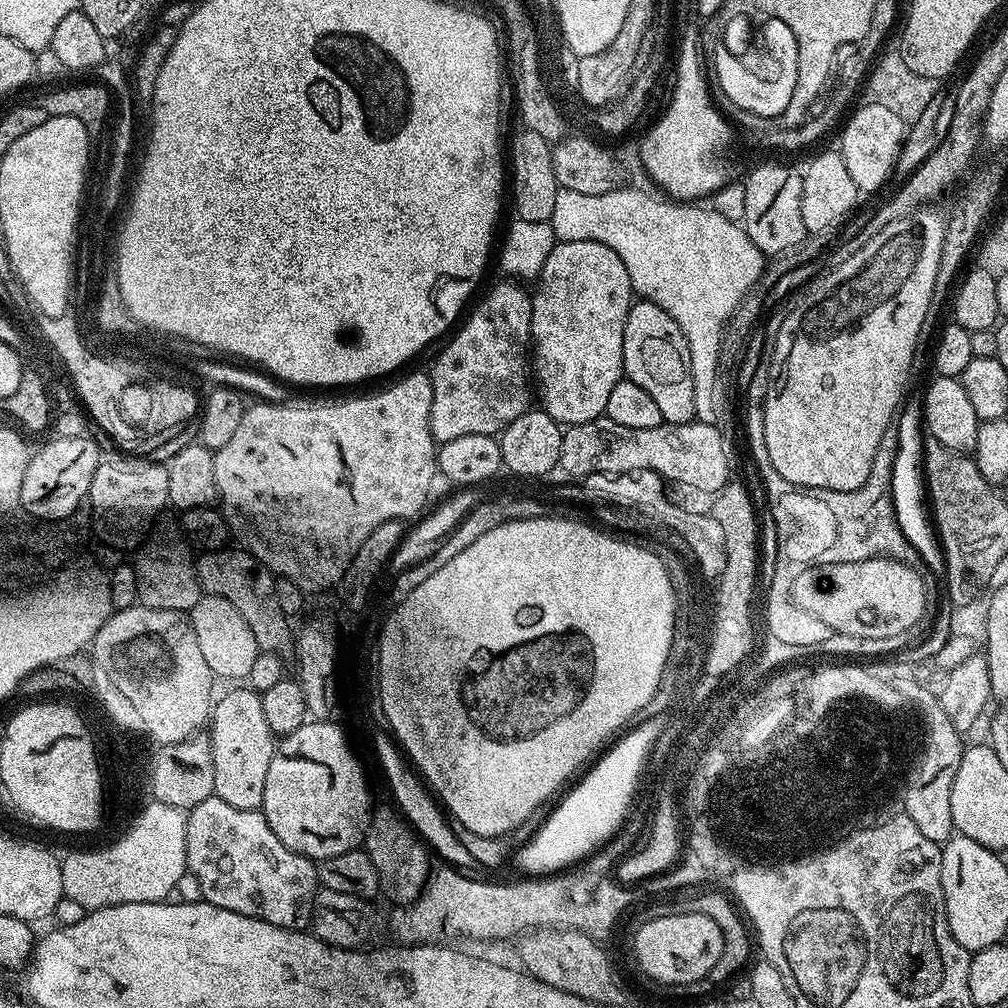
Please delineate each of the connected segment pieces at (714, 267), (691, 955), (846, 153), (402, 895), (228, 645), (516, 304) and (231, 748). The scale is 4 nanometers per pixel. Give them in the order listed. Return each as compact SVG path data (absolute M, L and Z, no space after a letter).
M621 186L618 188L615 188L614 190L610 190L606 194L578 194L577 191L568 190L561 188L560 193L558 194L558 199L554 201L554 214L551 218L551 226L554 230L554 234L556 235L557 241L561 240L597 240L598 242L602 242L606 246L610 246L612 250L616 254L618 254L622 258L622 262L626 266L626 274L630 274L630 282L632 283L632 290L633 293L637 297L643 298L645 300L649 300L650 302L654 302L658 306L662 306L662 310L666 310L666 314L670 314L672 318L674 318L674 322L678 322L678 326L682 326L682 332L686 334L686 342L688 343L688 349L690 350L690 370L694 374L694 398L696 399L696 420L699 421L701 424L714 424L719 425L721 423L720 419L724 416L724 392L722 389L719 388L718 385L716 385L716 379L720 376L720 371L722 371L722 365L720 362L720 346L724 342L724 329L728 327L728 322L731 320L732 315L736 313L736 309L739 308L740 304L743 300L747 297L748 293L753 291L757 287L756 283L759 282L760 276L761 280L762 277L765 275L766 272L766 257L763 252L760 252L758 250L758 246L754 246L754 242L750 242L750 238L747 236L746 233L744 233L743 227L739 223L736 224L732 220L727 220L726 217L723 216L720 212L715 212L712 208L700 208L704 206L697 206L695 203L692 202L673 202L671 199L668 198L661 198L659 195L651 196L648 192L643 192L640 188L628 188L629 186Z
M691 910L672 912L669 916L656 916L648 920L636 932L636 960L639 971L645 972L658 983L688 984L698 982L707 977L708 971L716 965L722 954L722 930L718 930L718 922L710 922L706 914L698 914Z
M871 102L864 105L847 117L848 125L840 136L838 151L840 157L846 162L846 170L850 170L850 178L859 186L861 193L876 192L893 175L896 160L899 158L904 145L906 129L893 112L885 110L882 106L874 106Z
M377 807L368 822L362 848L368 853L370 862L374 862L374 870L378 870L383 895L388 895L393 905L407 906L423 895L434 868L434 864L428 861L430 848L399 811Z
M211 594L201 595L200 601L192 607L190 623L194 630L194 638L198 640L198 651L202 653L203 661L206 662L206 666L210 666L212 675L217 681L236 680L232 682L240 682L248 677L250 668L254 665L254 660L258 655L258 649L253 635L249 632L249 627L246 626L241 615L234 610L234 606L230 606L230 602L226 602L226 598Z
M504 283L508 284L494 285L481 298L476 313L455 329L456 337L441 350L440 357L430 367L430 428L440 444L462 438L462 434L496 436L510 426L514 418L533 407L534 384L530 379L532 296L523 283Z
M236 686L233 692L217 699L210 709L206 735L214 770L213 793L219 800L238 810L259 809L266 770L274 751L274 738L262 715L260 692L248 686Z

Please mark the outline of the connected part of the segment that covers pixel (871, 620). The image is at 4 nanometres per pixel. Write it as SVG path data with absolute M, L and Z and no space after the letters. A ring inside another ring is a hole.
M877 556L876 559L853 564L840 564L840 572L848 572L848 580L840 584L840 576L832 576L832 596L824 596L820 588L824 588L824 572L818 569L808 570L793 586L793 603L800 609L808 611L827 625L829 631L842 633L844 636L888 638L907 635L917 624L926 606L926 586L913 565L900 560ZM816 588L816 592L812 592ZM876 592L876 596L872 596Z

